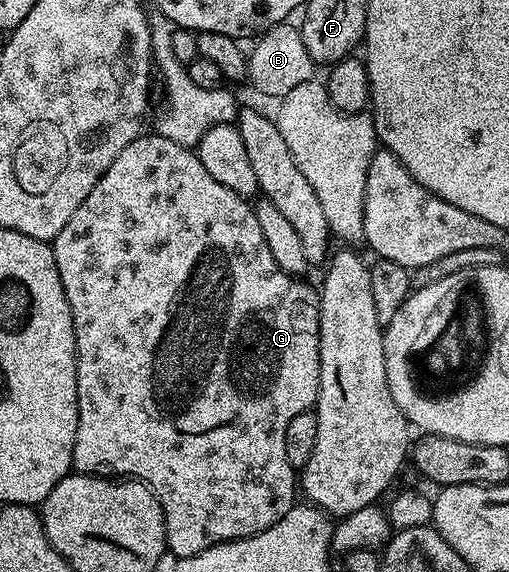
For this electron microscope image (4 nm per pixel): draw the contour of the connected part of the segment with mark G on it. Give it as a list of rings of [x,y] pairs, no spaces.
[[[142,134],[132,140],[107,166],[103,178],[95,182],[95,190],[83,198],[83,206],[71,214],[67,226],[59,230],[57,237],[51,242],[55,254],[55,266],[59,266],[59,278],[63,282],[63,294],[67,294],[67,302],[71,306],[71,318],[75,330],[75,350],[77,351],[77,405],[79,406],[79,426],[75,430],[75,450],[73,451],[73,468],[81,474],[101,474],[110,468],[110,473],[121,478],[132,478],[146,485],[154,498],[161,504],[161,511],[165,513],[165,546],[174,556],[194,556],[216,544],[226,544],[232,540],[242,540],[248,536],[259,534],[277,523],[295,507],[293,488],[295,492],[295,470],[291,462],[287,462],[287,446],[283,438],[287,438],[287,424],[297,414],[310,411],[316,405],[319,394],[319,338],[317,337],[317,302],[314,293],[309,293],[294,277],[287,275],[271,258],[271,250],[267,246],[267,238],[263,238],[263,230],[259,230],[259,218],[254,207],[246,197],[240,196],[233,190],[223,186],[211,178],[203,162],[200,161],[196,151],[185,148],[183,145],[169,141],[168,138],[158,134]]]

